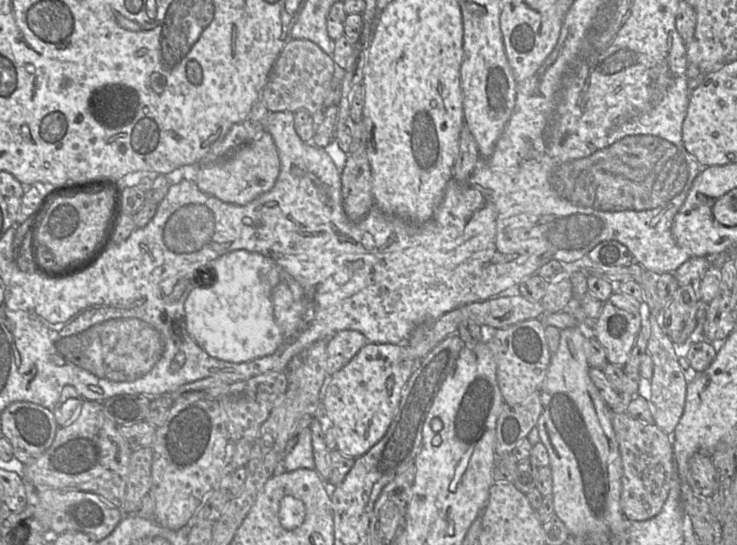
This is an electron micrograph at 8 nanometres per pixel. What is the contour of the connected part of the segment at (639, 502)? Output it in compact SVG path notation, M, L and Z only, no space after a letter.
M611 411L611 421L621 456L621 509L625 519L645 521L662 509L674 478L671 438L654 423L642 423L626 412Z

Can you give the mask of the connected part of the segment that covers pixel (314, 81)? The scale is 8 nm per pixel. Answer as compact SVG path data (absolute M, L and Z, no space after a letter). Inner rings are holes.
M291 39L283 47L269 73L262 90L261 98L270 112L307 110L310 114L320 109L329 94L331 81L335 72L335 62L318 45L306 39Z

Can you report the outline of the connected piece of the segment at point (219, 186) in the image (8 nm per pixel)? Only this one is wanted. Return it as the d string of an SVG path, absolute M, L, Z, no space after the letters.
M263 132L224 160L211 166L201 167L195 182L205 194L226 203L246 205L269 191L276 183L279 173L280 158L277 147L271 134Z

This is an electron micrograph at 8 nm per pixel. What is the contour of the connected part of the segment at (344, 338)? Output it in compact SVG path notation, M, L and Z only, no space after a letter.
M343 330L330 337L326 346L326 371L328 376L346 366L367 343L366 337L355 330Z

